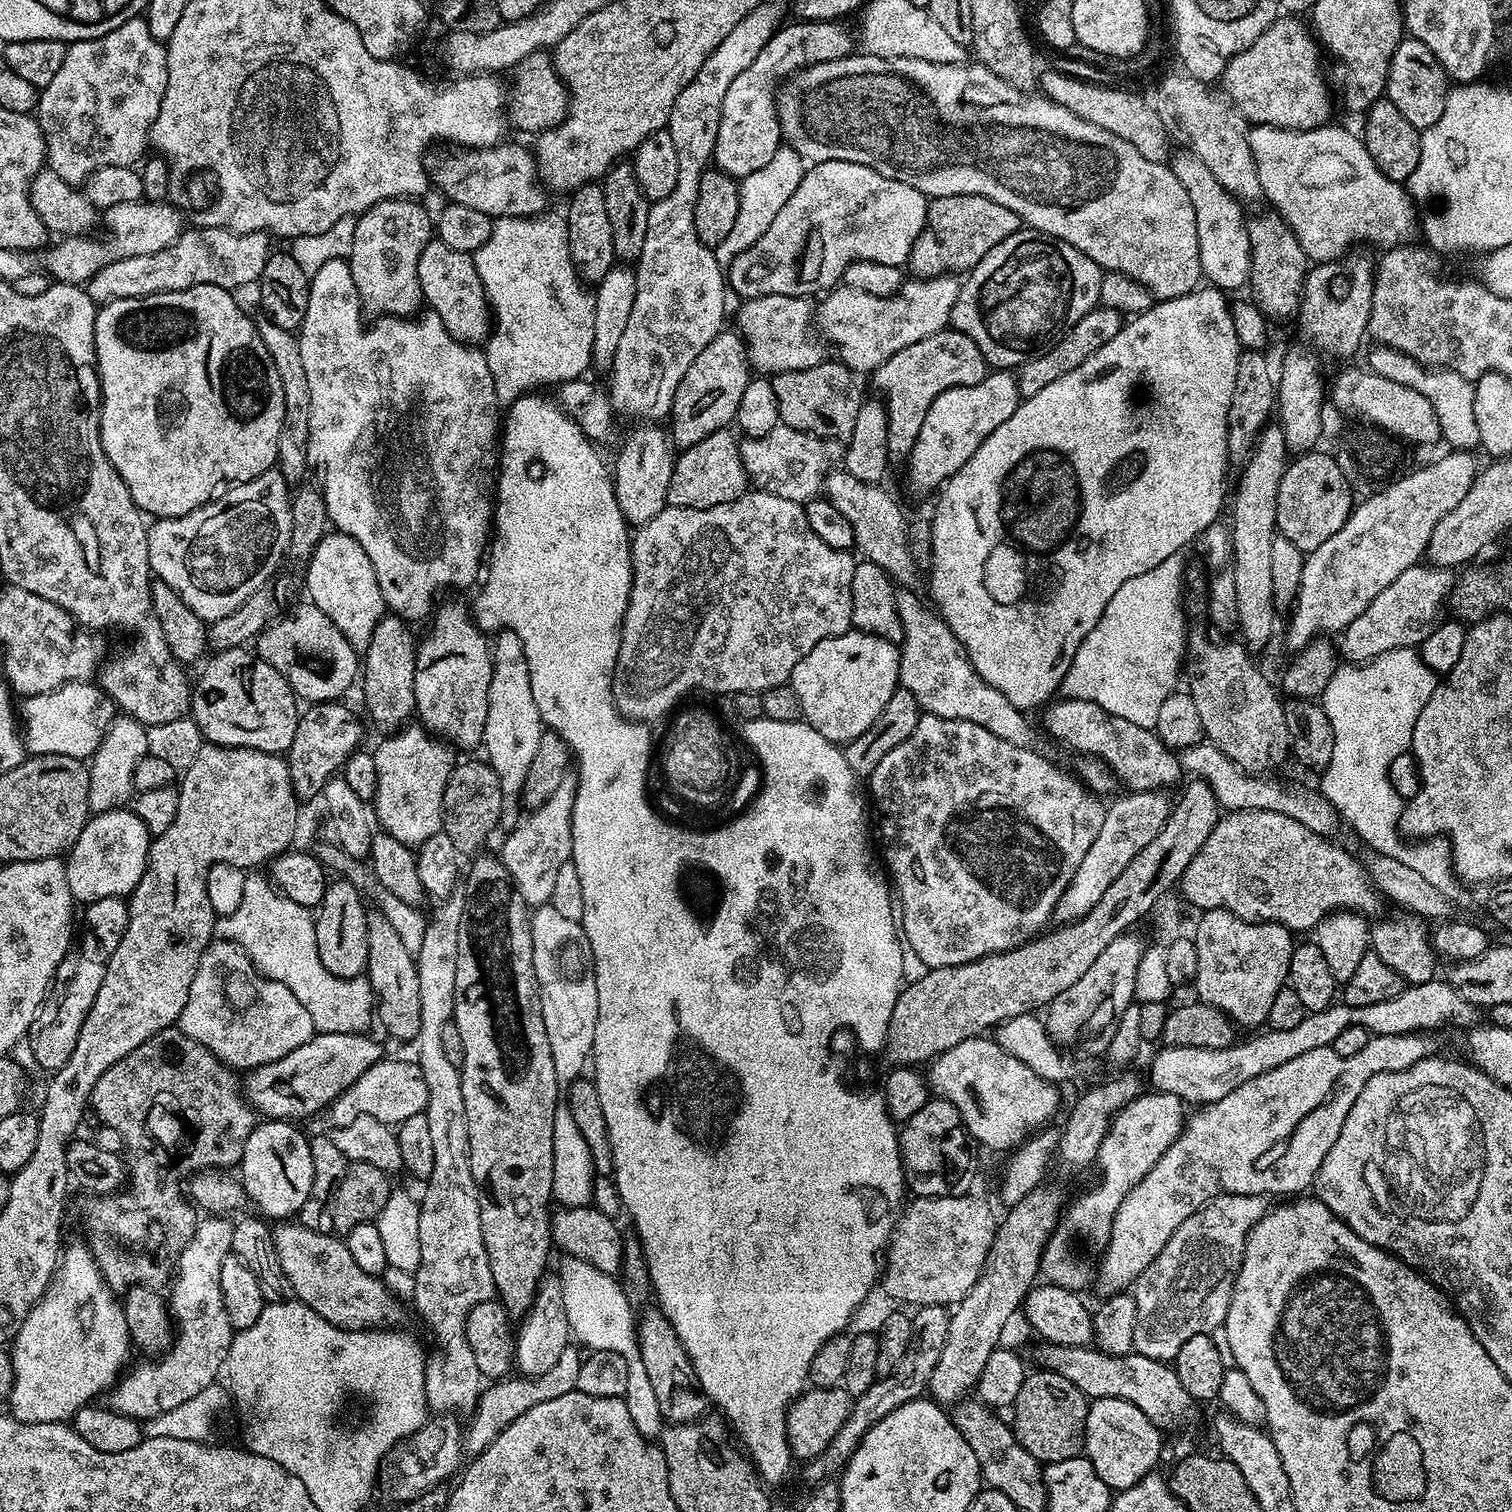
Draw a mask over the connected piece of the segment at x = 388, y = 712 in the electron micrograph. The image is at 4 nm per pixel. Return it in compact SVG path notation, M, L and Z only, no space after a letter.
M386 614L374 628L374 638L362 652L362 684L364 680L364 704L368 707L368 716L380 734L399 732L401 728L413 719L416 710L414 698L414 670L416 669L417 637L412 637L409 621L401 616Z

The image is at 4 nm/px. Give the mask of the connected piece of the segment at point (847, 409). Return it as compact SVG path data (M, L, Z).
M825 362L810 366L810 370L778 372L771 377L774 394L778 398L780 423L794 430L802 430L811 436L819 436L825 442L847 442L854 434L854 422L862 403L857 377L851 368L839 362Z

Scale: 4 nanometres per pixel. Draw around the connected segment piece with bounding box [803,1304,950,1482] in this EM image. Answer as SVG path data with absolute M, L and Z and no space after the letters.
M939 1304L925 1308L917 1307L911 1313L912 1337L910 1346L906 1346L906 1354L902 1354L902 1358L898 1358L898 1362L890 1370L888 1376L877 1378L870 1386L870 1390L866 1390L866 1394L853 1399L852 1412L846 1418L842 1430L838 1430L838 1434L830 1442L830 1446L826 1446L823 1454L803 1465L806 1479L812 1480L811 1482L819 1482L839 1473L854 1454L854 1450L860 1445L860 1439L878 1421L886 1418L886 1414L898 1410L898 1406L906 1406L906 1402L921 1399L927 1393L930 1374L934 1374L934 1366L938 1366L938 1362L942 1358L942 1346L946 1346L948 1341L949 1315L949 1309Z

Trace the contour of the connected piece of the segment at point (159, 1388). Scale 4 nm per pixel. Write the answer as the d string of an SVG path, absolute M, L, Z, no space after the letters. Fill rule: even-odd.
M213 1215L211 1218L204 1218L199 1221L194 1234L186 1242L181 1250L180 1256L174 1265L174 1275L170 1281L172 1298L170 1297L171 1319L174 1321L174 1339L166 1355L152 1364L148 1372L152 1377L148 1380L148 1388L120 1388L116 1386L111 1389L110 1407L114 1412L121 1412L123 1416L130 1416L133 1420L141 1422L154 1418L164 1411L172 1410L182 1402L189 1401L194 1394L200 1390L217 1383L220 1372L225 1371L228 1363L228 1351L230 1342L234 1335L234 1329L230 1326L230 1318L226 1318L226 1306L222 1306L222 1282L218 1280L222 1271L222 1258L226 1258L232 1251L232 1239L234 1230L233 1221L223 1215Z

